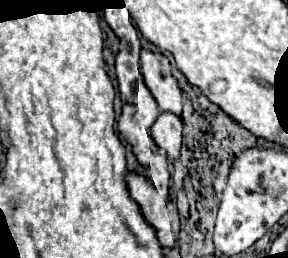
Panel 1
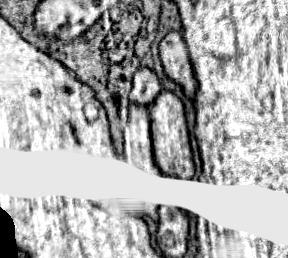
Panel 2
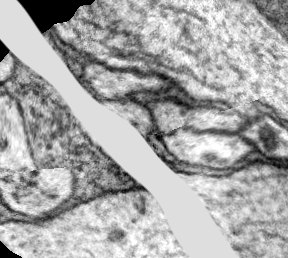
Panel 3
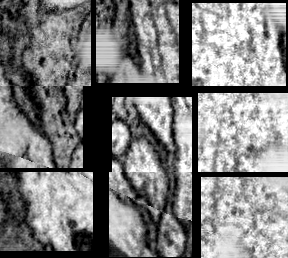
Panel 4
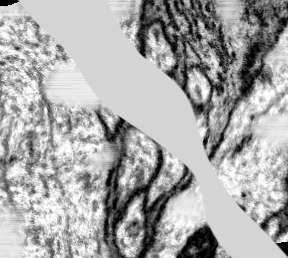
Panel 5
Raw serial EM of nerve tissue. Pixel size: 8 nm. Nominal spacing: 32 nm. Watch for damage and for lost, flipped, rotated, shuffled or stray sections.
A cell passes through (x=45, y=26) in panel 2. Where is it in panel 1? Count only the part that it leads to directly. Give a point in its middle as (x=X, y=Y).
(x=261, y=186)

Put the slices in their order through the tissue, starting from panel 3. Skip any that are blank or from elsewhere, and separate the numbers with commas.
3, 1, 2, 5, 4

